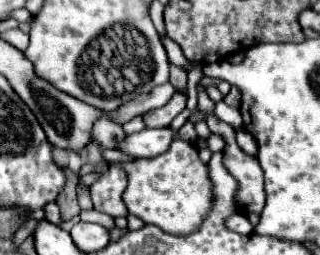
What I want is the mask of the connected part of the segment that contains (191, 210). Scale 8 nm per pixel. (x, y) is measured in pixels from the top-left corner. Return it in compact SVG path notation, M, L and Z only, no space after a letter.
M173 139L171 147L151 159L137 159L125 163L104 162L104 168L116 164L123 167L127 175L127 189L123 193L123 203L129 207L131 215L137 215L143 223L161 227L171 235L187 235L203 225L203 219L213 207L213 185L209 183L209 167L199 159L199 149L195 143Z

